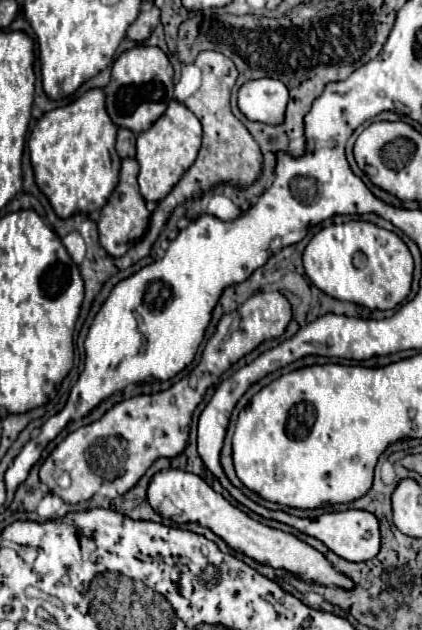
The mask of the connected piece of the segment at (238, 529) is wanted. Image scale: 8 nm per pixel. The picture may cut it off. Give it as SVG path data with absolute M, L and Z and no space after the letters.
M162 470L162 472L158 472L150 480L150 486L148 486L148 502L156 510L164 498L170 498L182 510L182 516L178 516L178 522L198 522L200 526L210 528L232 550L242 552L242 554L246 554L248 558L252 558L260 564L286 570L290 574L296 574L300 580L314 582L314 584L320 584L320 586L354 590L354 582L346 574L334 570L334 566L324 558L324 554L320 554L318 550L314 550L306 542L298 540L294 534L286 534L282 530L274 530L270 526L264 526L258 520L252 520L240 508L232 506L224 496L214 492L196 474L190 474L190 472L184 472L184 470Z

